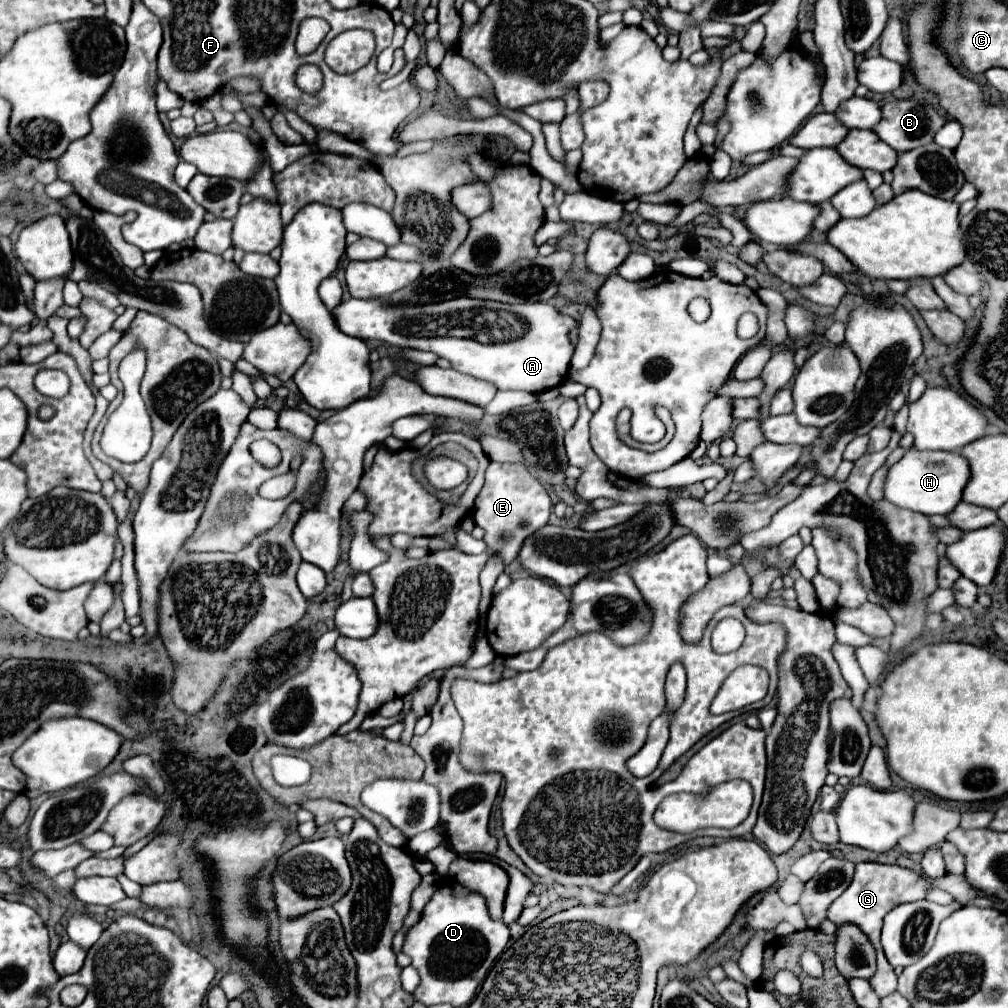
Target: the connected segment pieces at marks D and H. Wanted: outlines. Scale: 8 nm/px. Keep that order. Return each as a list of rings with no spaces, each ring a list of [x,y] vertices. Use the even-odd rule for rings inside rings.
[[[445,878],[425,904],[419,922],[409,928],[403,942],[403,952],[411,958],[411,966],[421,976],[421,982],[413,992],[415,1002],[425,1006],[443,1002],[467,1006],[493,962],[507,950],[509,938],[509,926],[491,918],[487,902],[479,892],[461,886],[453,878]]]
[[[909,450],[895,466],[889,468],[883,498],[899,508],[907,508],[921,514],[947,514],[959,502],[963,488],[969,480],[969,464],[955,452],[917,452]]]

